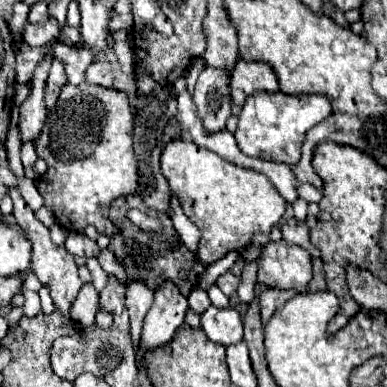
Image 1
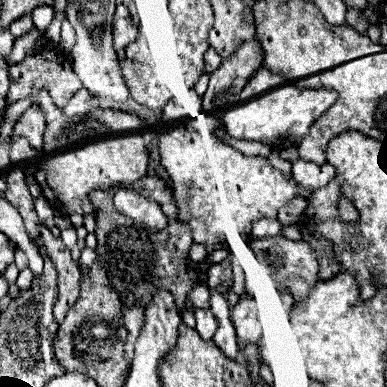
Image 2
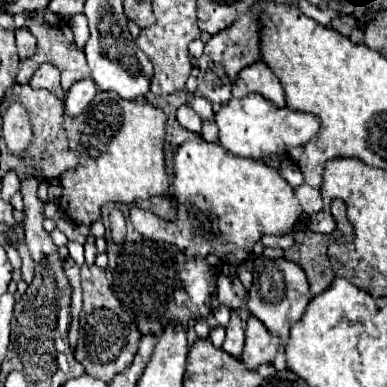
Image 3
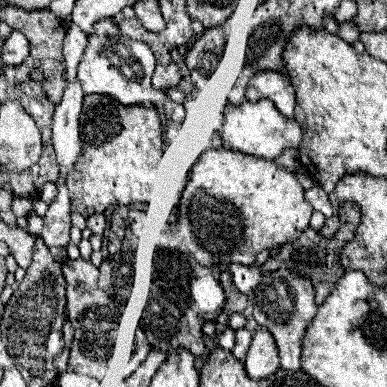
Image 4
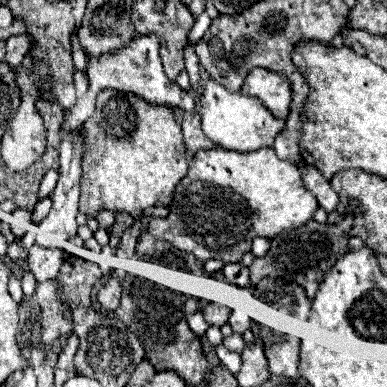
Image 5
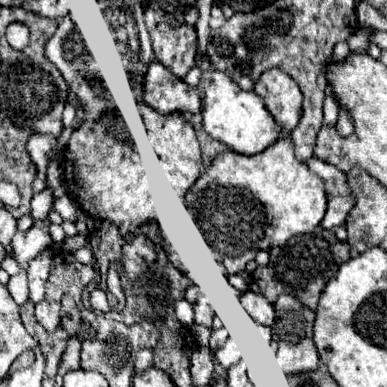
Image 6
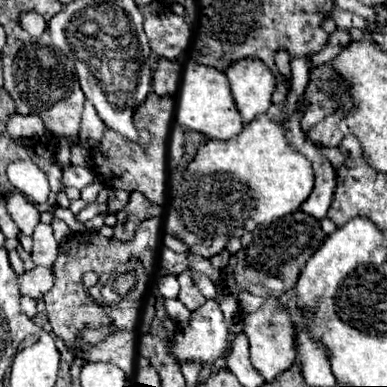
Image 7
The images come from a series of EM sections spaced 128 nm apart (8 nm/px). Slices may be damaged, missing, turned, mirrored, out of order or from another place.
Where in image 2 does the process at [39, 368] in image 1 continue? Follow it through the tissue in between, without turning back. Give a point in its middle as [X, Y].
[22, 359]

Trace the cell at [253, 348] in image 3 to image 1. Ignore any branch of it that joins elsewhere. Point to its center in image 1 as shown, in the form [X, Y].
[270, 300]

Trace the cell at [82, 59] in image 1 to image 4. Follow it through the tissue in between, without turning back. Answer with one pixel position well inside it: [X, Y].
[46, 34]

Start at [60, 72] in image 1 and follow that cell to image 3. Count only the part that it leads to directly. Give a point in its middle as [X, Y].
[54, 157]

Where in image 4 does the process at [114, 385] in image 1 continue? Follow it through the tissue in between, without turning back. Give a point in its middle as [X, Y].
[104, 343]

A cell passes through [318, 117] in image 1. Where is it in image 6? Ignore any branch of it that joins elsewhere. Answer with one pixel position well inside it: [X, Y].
[236, 118]

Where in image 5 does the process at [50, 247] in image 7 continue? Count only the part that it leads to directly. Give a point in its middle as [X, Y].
[62, 224]

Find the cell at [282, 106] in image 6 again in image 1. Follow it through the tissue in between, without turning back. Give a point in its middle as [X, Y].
[247, 77]

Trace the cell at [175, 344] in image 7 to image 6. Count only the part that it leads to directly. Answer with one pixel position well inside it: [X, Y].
[218, 338]

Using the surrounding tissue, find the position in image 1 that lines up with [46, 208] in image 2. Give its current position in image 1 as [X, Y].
[54, 222]

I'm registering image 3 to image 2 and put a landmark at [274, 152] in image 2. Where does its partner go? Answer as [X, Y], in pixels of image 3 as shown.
[273, 166]

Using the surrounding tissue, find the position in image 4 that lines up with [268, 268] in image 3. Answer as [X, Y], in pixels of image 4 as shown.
[275, 270]

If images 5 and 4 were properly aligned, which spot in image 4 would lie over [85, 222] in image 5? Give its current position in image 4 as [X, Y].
[78, 222]

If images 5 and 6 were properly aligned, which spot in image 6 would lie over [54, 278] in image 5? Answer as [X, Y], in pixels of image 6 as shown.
[46, 279]

